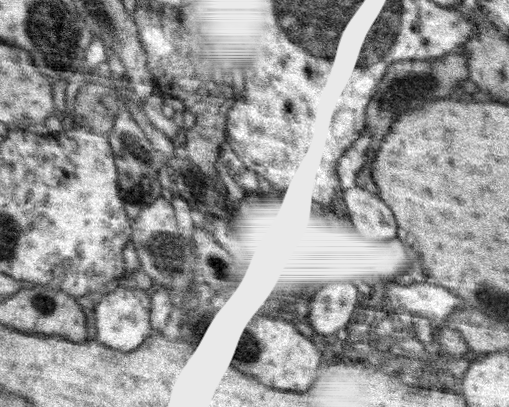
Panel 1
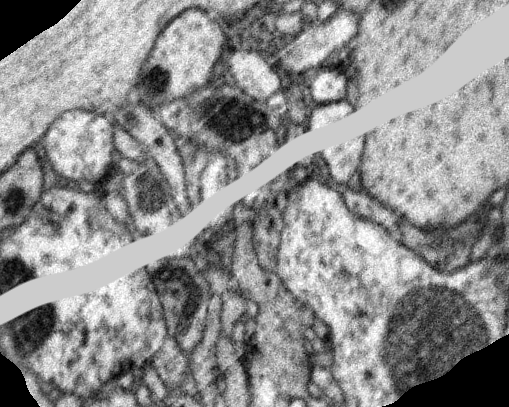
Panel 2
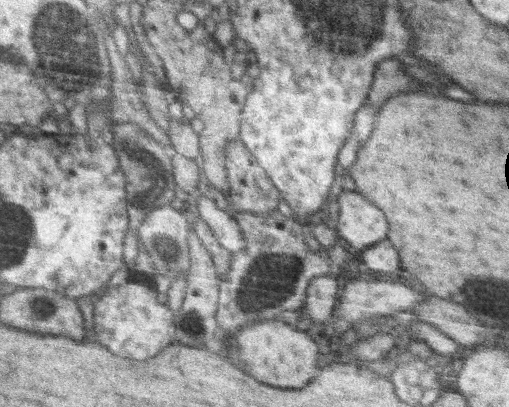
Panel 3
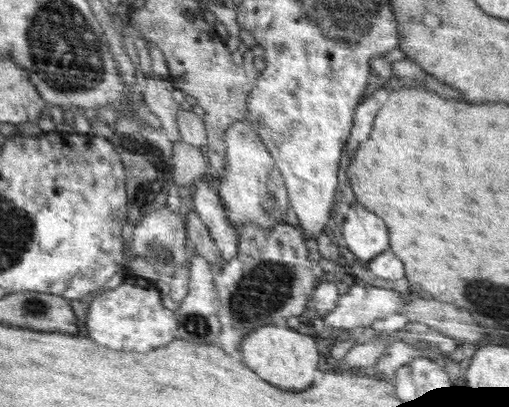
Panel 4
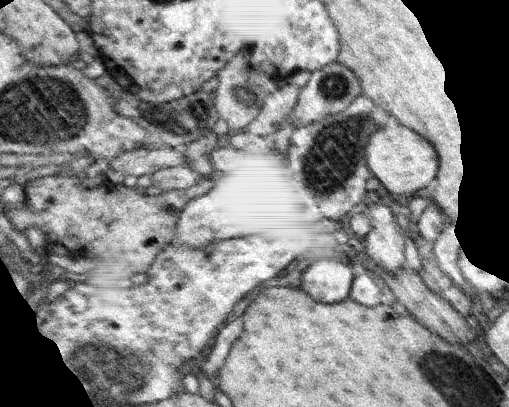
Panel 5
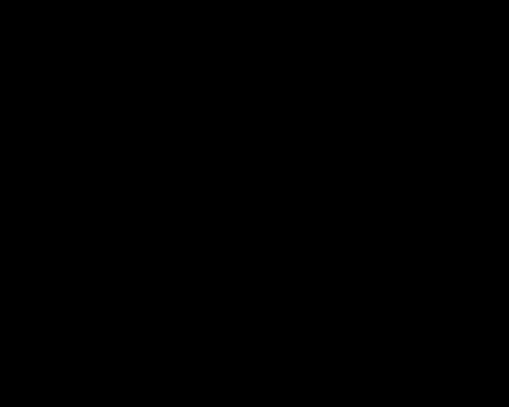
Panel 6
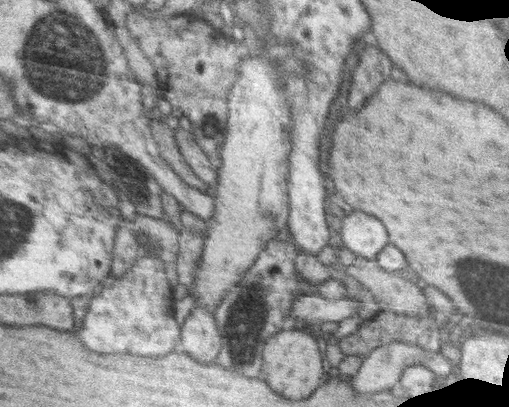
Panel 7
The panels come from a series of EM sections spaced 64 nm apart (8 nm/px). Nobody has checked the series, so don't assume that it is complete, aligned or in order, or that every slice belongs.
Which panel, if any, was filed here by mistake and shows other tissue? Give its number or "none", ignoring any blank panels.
none

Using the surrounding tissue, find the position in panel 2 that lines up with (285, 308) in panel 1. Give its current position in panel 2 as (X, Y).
(211, 98)

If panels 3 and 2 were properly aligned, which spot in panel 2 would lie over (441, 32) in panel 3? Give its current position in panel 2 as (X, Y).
(508, 269)

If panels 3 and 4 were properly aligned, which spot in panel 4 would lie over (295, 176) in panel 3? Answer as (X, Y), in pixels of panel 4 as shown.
(302, 176)

